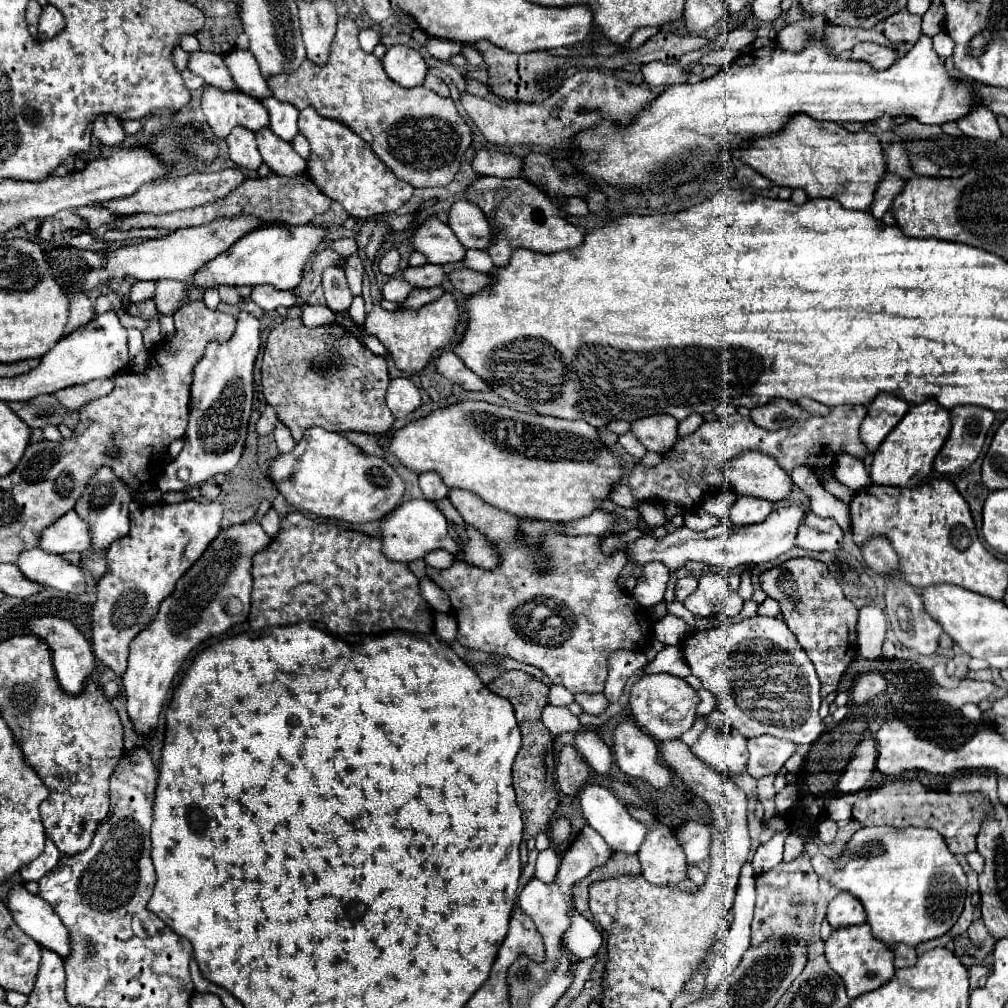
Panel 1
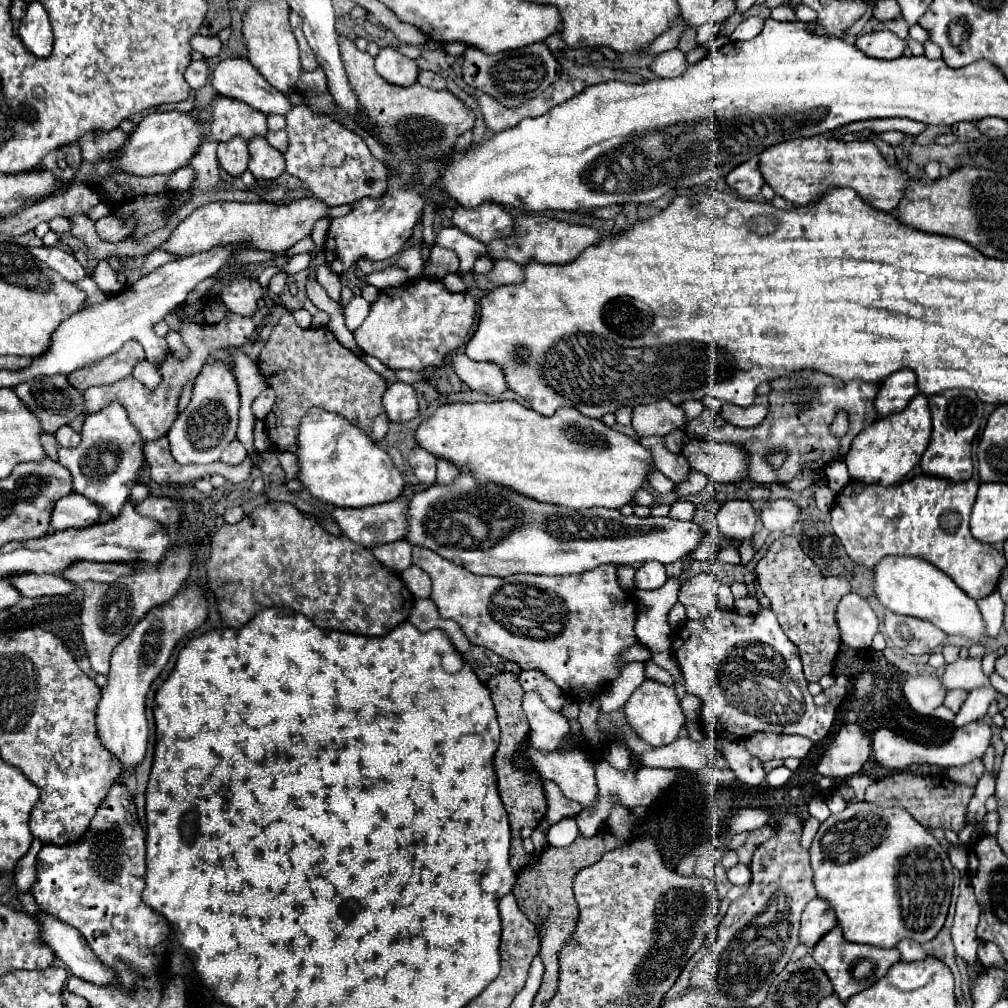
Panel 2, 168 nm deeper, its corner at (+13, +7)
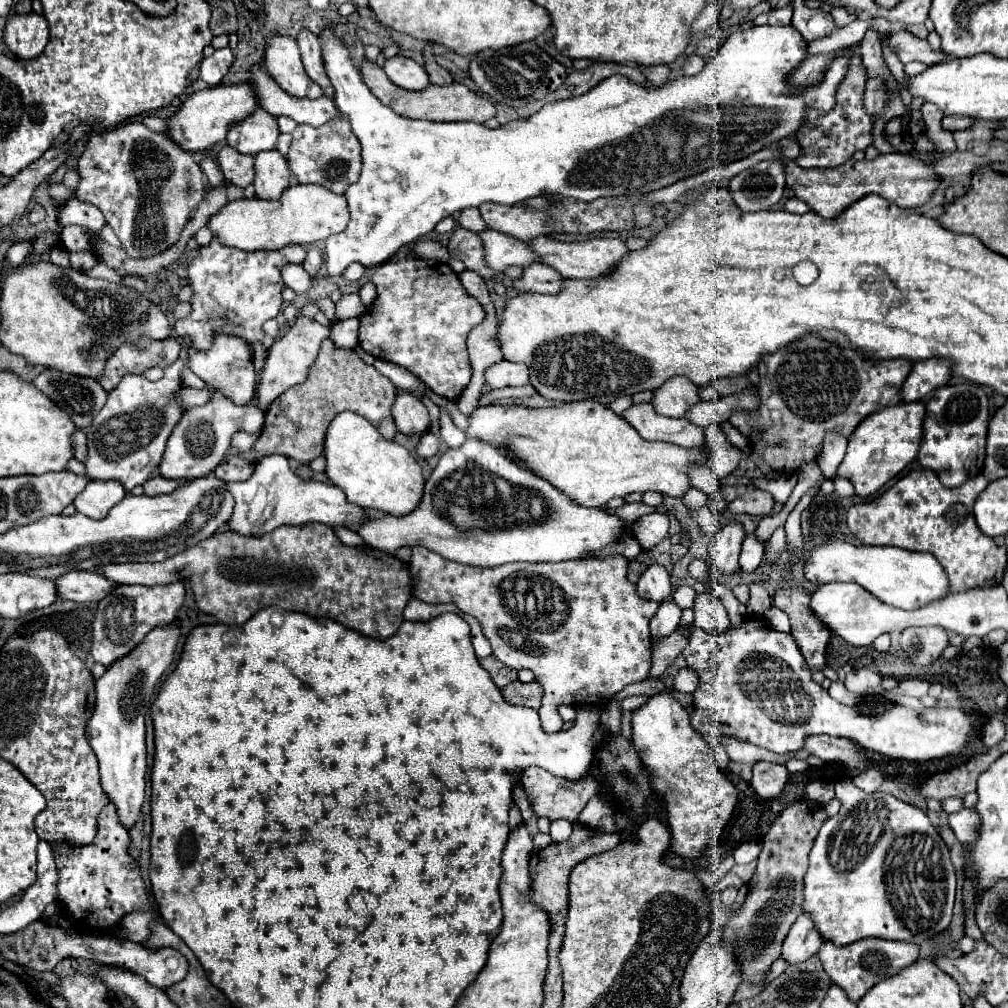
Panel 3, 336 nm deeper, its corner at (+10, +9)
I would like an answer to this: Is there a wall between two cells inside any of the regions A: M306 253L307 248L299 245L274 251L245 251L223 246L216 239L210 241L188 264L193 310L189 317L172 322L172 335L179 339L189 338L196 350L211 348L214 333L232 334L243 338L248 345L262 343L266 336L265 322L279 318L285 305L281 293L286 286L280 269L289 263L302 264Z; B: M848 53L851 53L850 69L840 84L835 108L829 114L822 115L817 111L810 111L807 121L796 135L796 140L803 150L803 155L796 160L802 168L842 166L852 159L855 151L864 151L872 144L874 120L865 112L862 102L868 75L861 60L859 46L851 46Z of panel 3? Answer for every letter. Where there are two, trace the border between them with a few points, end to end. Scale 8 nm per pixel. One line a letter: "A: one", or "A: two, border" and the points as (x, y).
A: one
B: one

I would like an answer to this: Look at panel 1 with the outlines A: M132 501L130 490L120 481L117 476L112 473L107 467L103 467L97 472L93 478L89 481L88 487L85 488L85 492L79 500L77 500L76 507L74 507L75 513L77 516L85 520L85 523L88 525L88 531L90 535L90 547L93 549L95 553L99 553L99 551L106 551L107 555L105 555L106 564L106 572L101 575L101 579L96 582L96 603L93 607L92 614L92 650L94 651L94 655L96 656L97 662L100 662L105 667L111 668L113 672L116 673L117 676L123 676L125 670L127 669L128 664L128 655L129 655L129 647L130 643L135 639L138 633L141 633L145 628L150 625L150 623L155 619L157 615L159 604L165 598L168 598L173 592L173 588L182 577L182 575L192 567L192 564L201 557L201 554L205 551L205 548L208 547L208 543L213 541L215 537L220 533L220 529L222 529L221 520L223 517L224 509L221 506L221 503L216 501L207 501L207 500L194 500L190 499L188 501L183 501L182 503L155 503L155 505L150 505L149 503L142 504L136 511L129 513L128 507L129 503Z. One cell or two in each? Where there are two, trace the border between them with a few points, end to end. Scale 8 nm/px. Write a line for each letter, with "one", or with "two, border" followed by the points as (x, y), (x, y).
A: two, border (130, 513), (128, 515), (128, 530), (107, 549)

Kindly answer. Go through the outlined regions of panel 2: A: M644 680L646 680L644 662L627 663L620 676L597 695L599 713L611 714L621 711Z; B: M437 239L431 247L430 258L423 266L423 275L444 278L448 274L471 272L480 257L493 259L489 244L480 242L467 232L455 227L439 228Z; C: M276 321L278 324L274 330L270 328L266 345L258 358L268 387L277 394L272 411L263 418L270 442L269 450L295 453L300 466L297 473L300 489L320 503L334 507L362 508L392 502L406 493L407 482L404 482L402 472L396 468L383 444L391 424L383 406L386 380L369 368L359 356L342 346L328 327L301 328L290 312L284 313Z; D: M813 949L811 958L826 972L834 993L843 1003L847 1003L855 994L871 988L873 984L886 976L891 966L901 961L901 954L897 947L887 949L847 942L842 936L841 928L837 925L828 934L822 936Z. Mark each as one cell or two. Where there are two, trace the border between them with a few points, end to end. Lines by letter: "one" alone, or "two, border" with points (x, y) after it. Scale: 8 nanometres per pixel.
A: one
B: two, border (434, 244), (450, 248), (457, 255), (459, 269)
C: two, border (382, 443), (374, 441), (343, 415), (313, 406), (300, 420), (295, 452)
D: one

